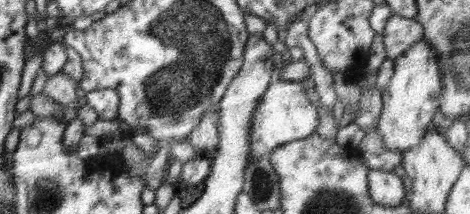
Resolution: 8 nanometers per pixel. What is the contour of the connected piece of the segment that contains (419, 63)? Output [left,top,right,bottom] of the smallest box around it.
[374,38,442,153]

